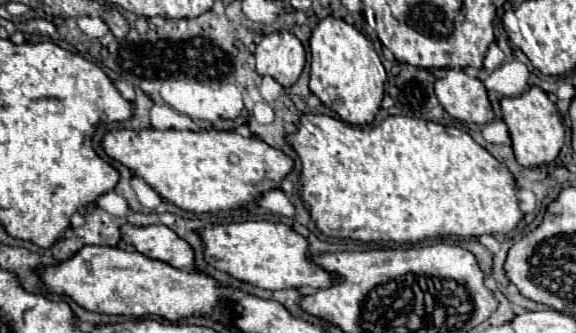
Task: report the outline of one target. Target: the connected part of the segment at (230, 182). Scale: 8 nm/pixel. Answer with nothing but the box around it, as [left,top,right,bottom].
[102,128,292,212]

